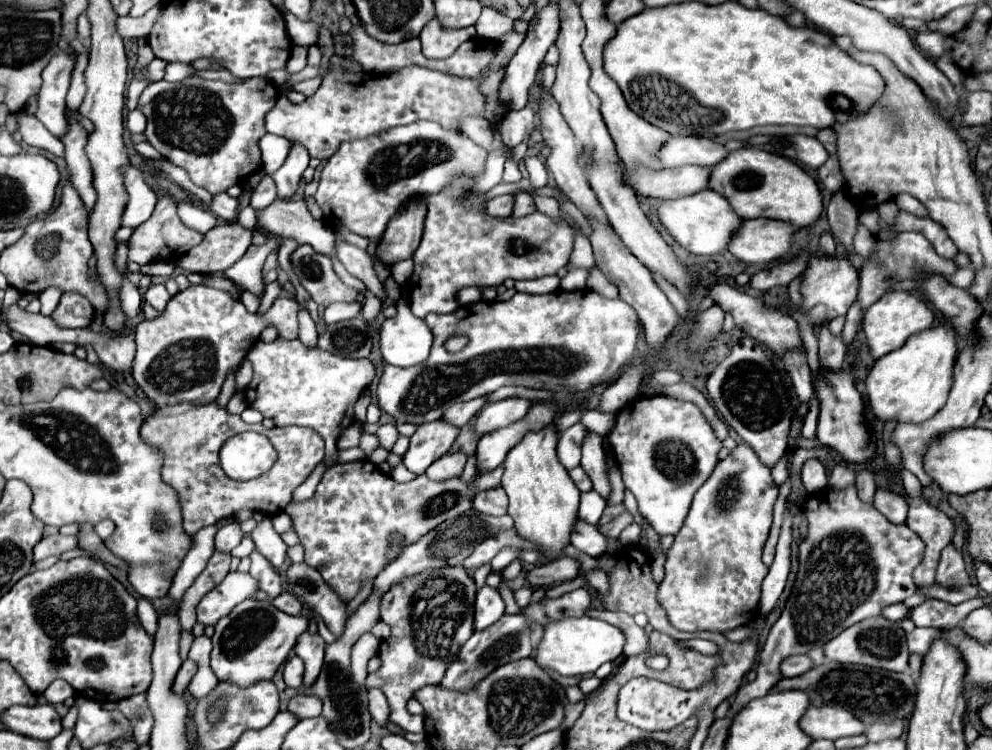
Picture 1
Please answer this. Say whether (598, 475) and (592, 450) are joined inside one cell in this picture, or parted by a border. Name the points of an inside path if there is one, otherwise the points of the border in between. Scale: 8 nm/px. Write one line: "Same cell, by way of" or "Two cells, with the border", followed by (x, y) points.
Same cell, by way of (595, 463)

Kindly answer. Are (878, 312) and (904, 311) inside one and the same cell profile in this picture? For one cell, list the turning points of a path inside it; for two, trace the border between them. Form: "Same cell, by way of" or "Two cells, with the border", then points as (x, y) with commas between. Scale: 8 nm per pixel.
Same cell, by way of (890, 308)

